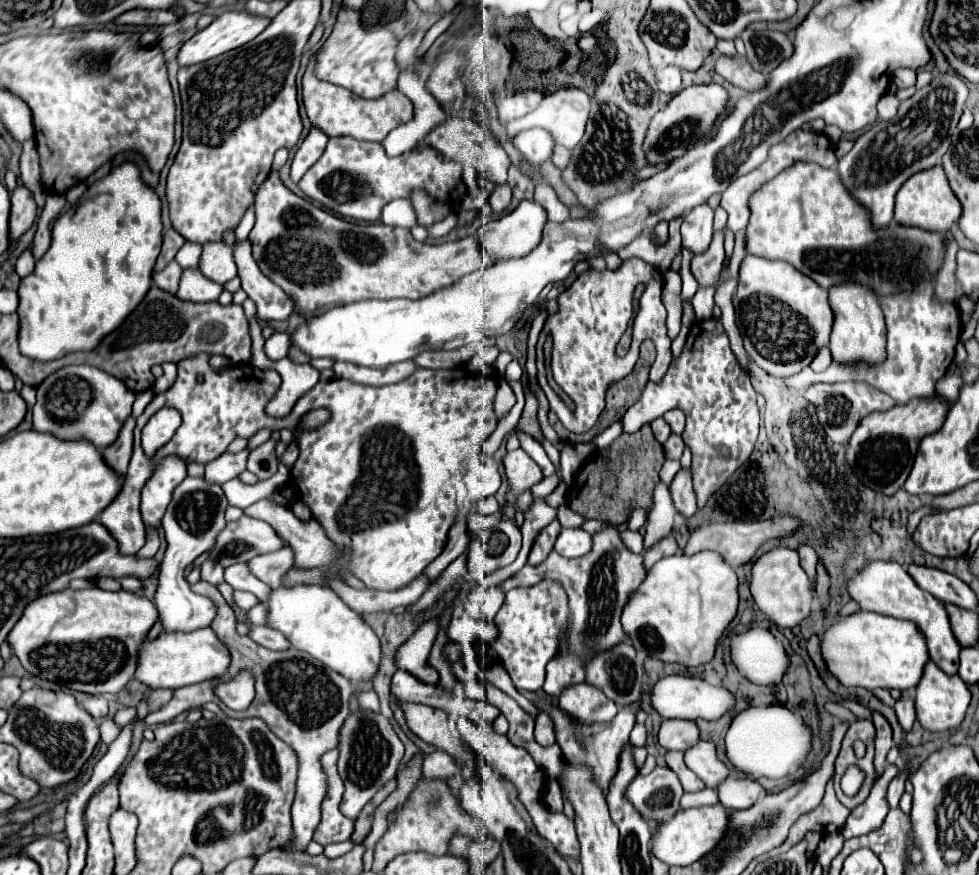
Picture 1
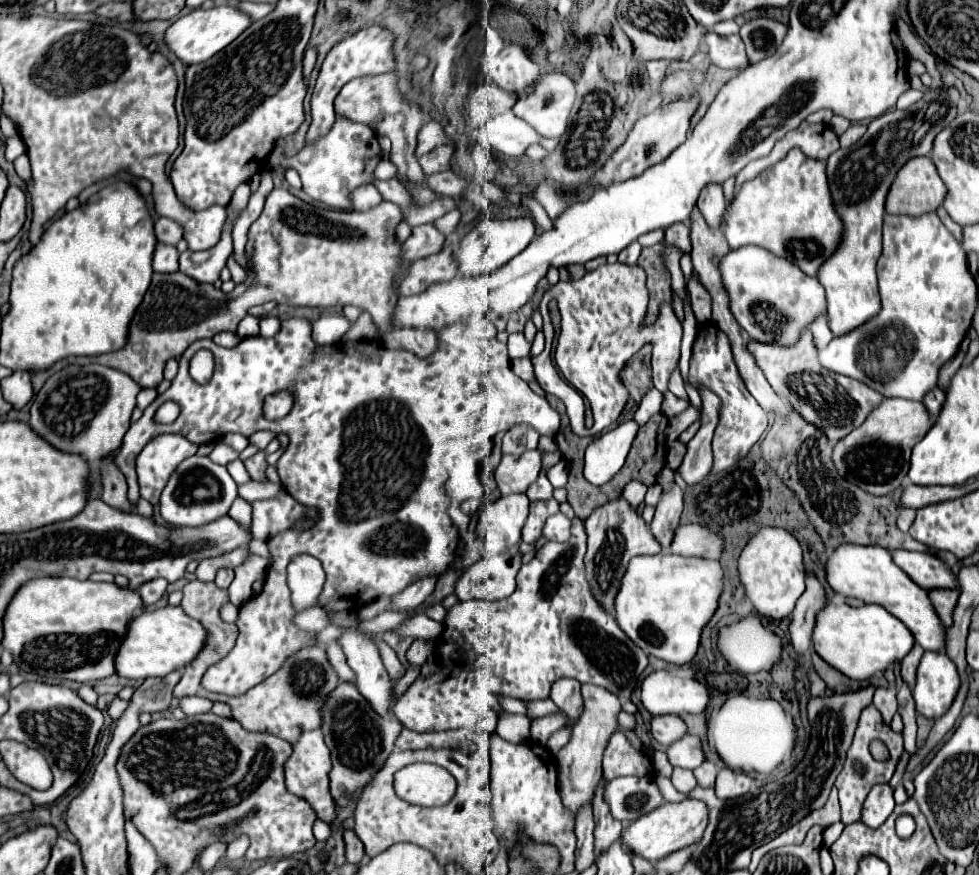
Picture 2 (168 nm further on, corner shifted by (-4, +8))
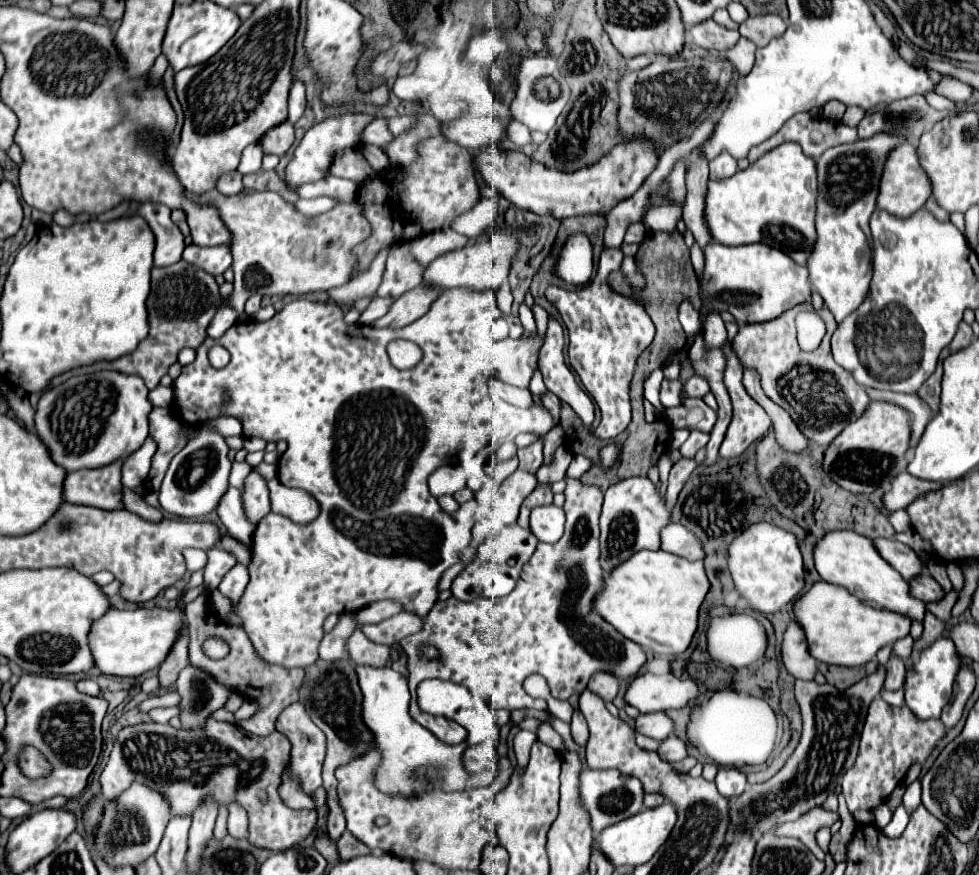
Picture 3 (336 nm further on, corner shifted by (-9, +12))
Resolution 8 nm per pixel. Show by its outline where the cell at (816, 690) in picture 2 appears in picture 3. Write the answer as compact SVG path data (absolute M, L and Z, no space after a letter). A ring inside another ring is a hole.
M792 619L782 641L782 661L796 679L812 681L818 673L818 661L808 653L808 641L802 625Z

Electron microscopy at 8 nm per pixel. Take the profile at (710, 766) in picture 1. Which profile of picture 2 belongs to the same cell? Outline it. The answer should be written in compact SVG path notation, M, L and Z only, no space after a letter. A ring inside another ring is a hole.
M683 735L679 741L669 745L667 757L673 767L683 767L683 769L699 767L705 761L701 739L695 735Z

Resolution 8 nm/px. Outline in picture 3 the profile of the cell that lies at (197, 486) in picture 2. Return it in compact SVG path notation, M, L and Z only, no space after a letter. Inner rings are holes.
M202 425L198 431L198 439L192 439L188 447L184 447L170 463L166 477L160 487L160 505L172 515L196 519L216 511L220 499L228 491L228 477L230 477L232 461L228 459L228 445L224 437L210 431L208 425Z

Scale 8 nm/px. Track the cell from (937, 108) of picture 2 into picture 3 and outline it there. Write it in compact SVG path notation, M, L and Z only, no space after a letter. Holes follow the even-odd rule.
M880 131L868 139L836 145L816 159L818 167L818 215L816 215L816 251L808 259L810 281L822 295L826 307L840 323L854 313L868 297L872 281L872 235L870 217L876 211L880 177L884 163L900 145L900 137Z

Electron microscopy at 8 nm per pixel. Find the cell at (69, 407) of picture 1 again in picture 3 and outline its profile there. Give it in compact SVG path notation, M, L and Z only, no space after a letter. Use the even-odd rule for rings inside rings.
M98 371L92 375L70 377L66 383L42 393L34 415L34 427L42 443L50 449L52 459L66 471L96 469L120 457L126 457L142 447L148 437L148 411L152 409L146 395L148 389L144 381L136 375L124 375L118 371Z

